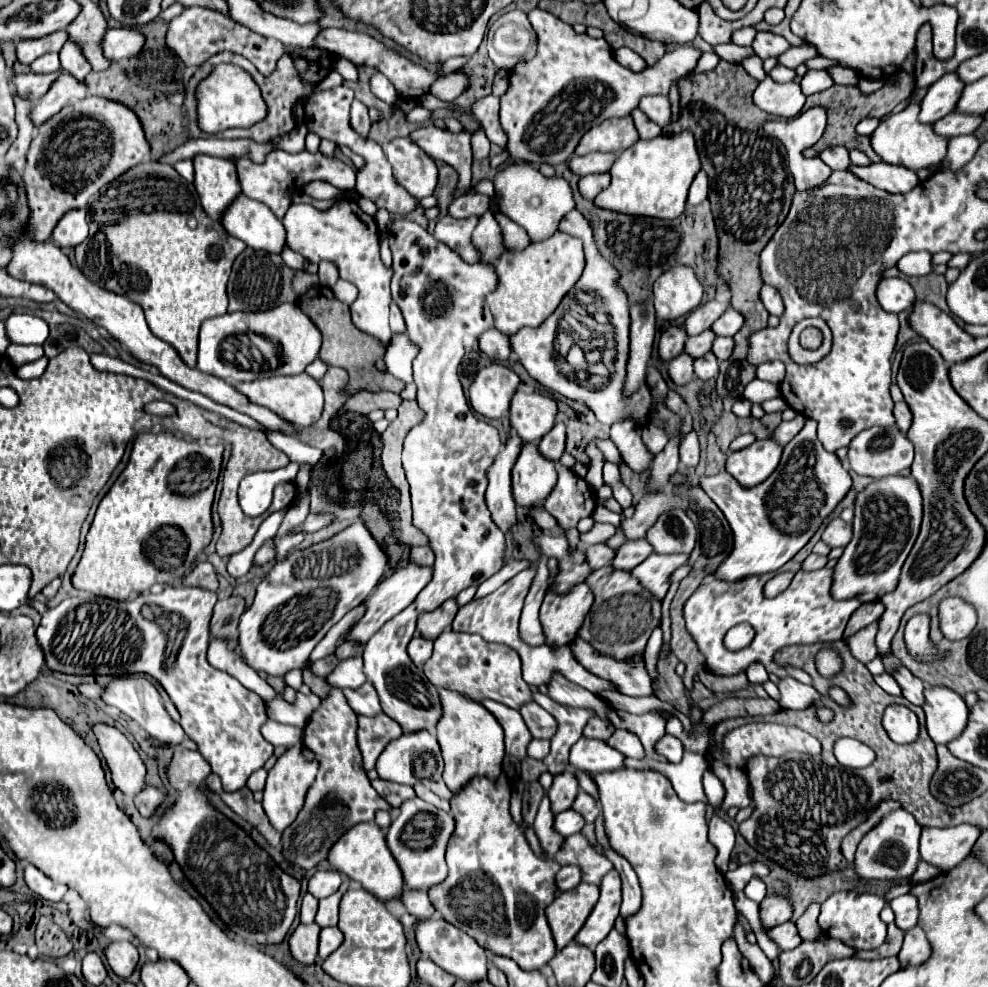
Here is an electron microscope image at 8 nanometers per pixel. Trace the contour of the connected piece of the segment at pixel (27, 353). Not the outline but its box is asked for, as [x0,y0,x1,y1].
[5,344,43,366]

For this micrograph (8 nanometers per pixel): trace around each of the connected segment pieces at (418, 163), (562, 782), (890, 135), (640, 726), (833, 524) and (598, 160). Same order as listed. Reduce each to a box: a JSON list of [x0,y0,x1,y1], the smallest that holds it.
[[385,138,437,198],[547,772,579,814],[871,102,949,170],[609,708,668,762],[821,518,851,548],[569,152,617,176]]

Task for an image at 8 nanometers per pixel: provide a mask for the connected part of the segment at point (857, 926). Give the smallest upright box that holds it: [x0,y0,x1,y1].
[819,892,885,950]

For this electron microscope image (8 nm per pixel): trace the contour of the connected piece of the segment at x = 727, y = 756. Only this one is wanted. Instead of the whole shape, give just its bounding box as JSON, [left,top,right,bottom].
[709,722,821,810]

